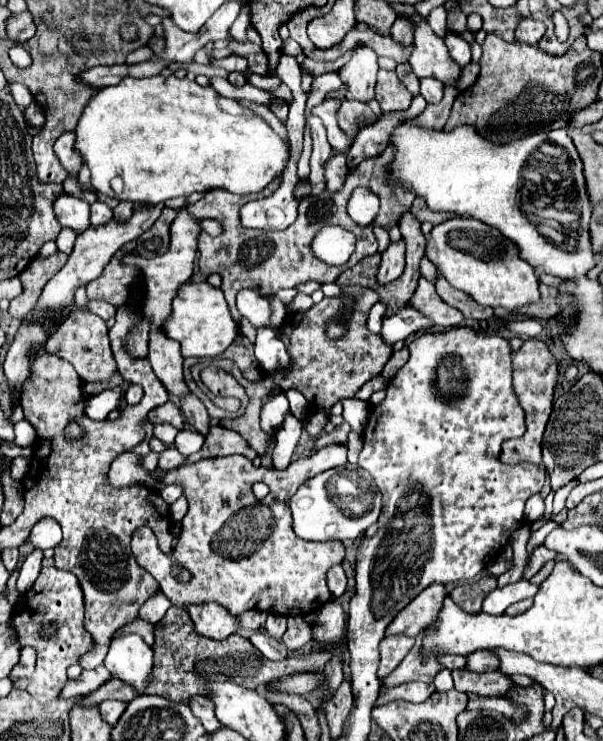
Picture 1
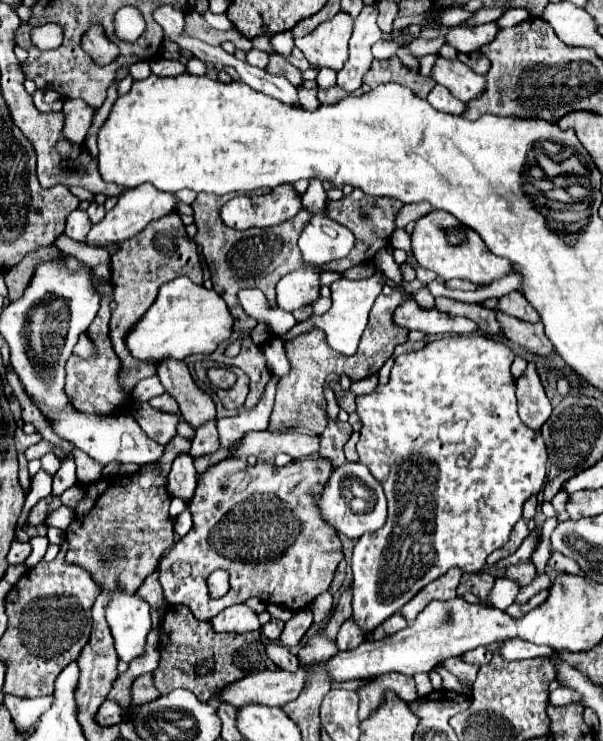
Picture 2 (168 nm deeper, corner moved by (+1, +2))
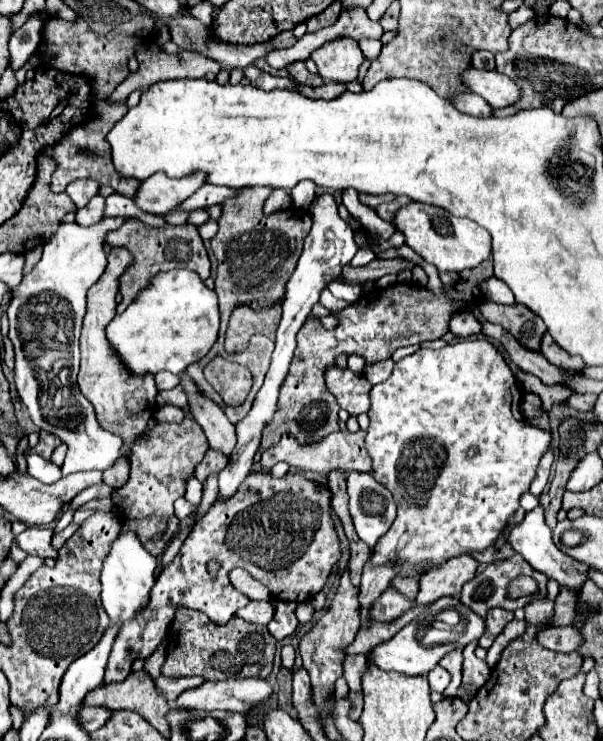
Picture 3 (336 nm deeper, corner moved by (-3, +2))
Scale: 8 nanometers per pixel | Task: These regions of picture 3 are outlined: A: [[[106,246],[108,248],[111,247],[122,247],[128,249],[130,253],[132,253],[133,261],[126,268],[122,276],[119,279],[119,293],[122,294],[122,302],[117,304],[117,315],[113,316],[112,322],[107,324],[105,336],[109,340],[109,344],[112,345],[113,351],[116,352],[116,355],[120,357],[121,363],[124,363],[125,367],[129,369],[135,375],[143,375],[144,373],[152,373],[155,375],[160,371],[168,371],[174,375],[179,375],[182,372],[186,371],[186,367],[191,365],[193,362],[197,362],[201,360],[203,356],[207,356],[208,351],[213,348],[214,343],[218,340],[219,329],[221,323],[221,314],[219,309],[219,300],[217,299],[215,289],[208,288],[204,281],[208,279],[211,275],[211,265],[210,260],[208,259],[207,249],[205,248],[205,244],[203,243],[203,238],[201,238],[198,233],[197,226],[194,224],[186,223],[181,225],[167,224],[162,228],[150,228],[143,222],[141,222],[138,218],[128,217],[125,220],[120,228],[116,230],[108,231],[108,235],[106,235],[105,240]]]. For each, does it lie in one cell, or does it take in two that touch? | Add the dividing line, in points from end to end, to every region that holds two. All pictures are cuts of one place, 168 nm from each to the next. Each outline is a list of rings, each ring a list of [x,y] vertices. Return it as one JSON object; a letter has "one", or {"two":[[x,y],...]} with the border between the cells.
{"A":{"two":[[203,281],[187,268],[160,272],[134,300],[117,313]]}}

